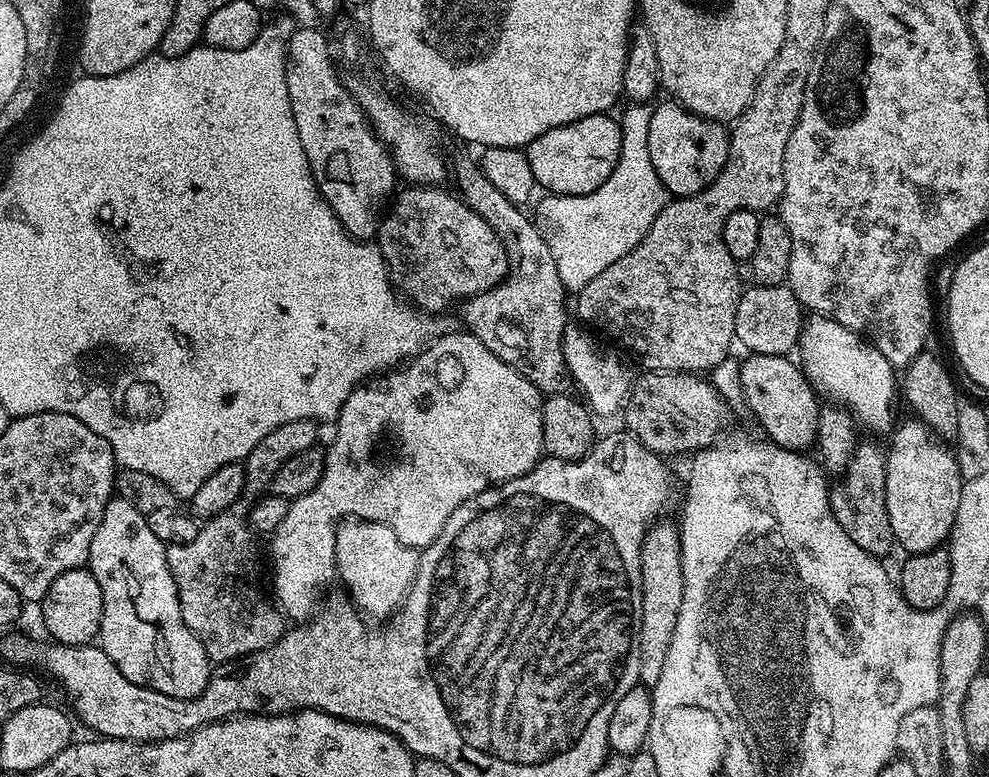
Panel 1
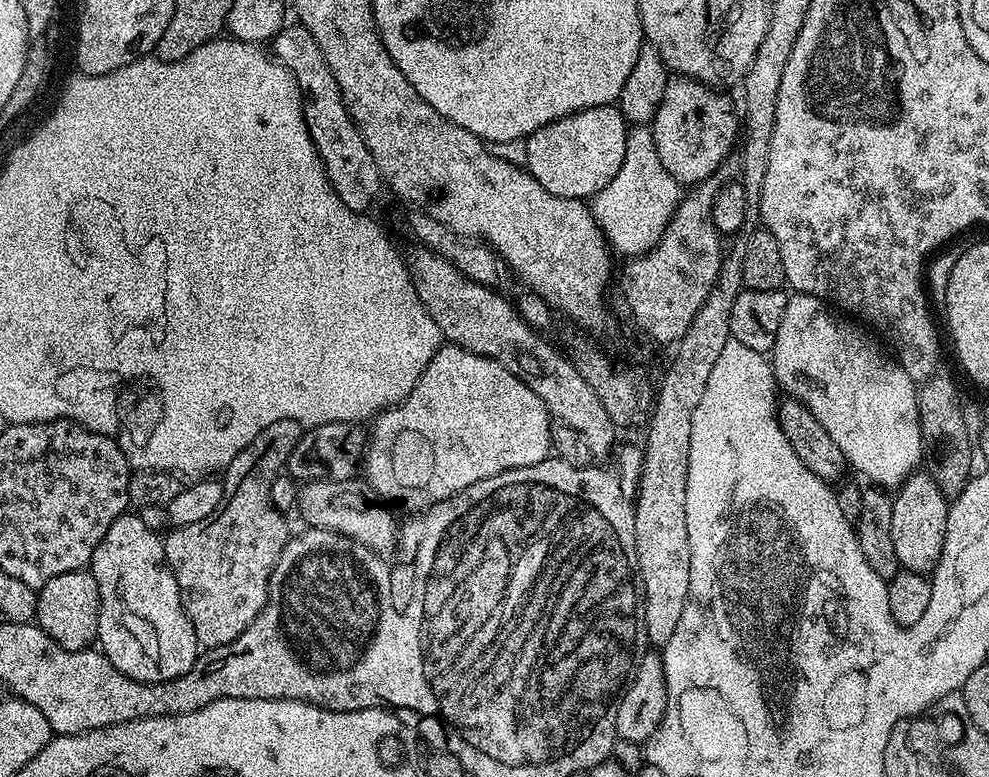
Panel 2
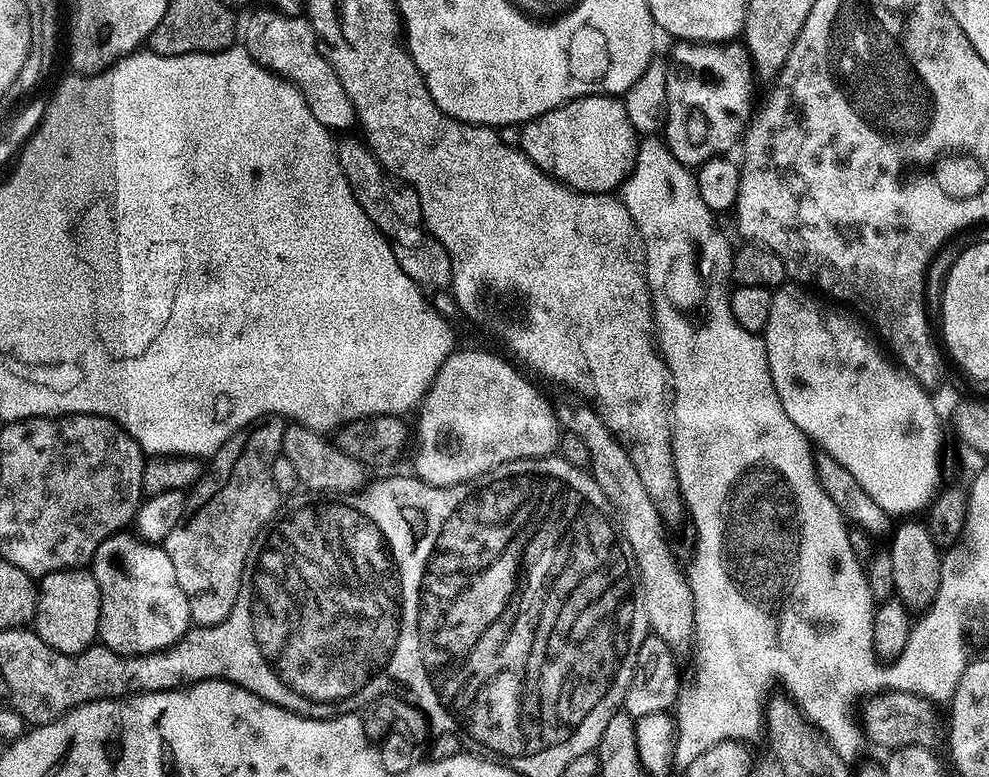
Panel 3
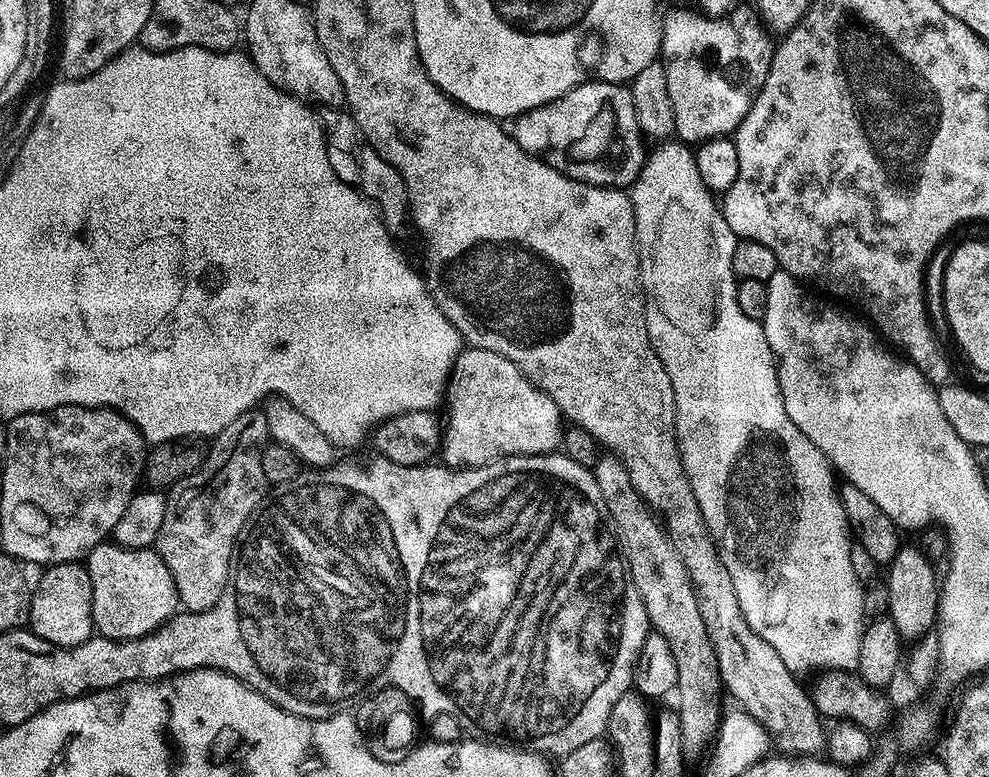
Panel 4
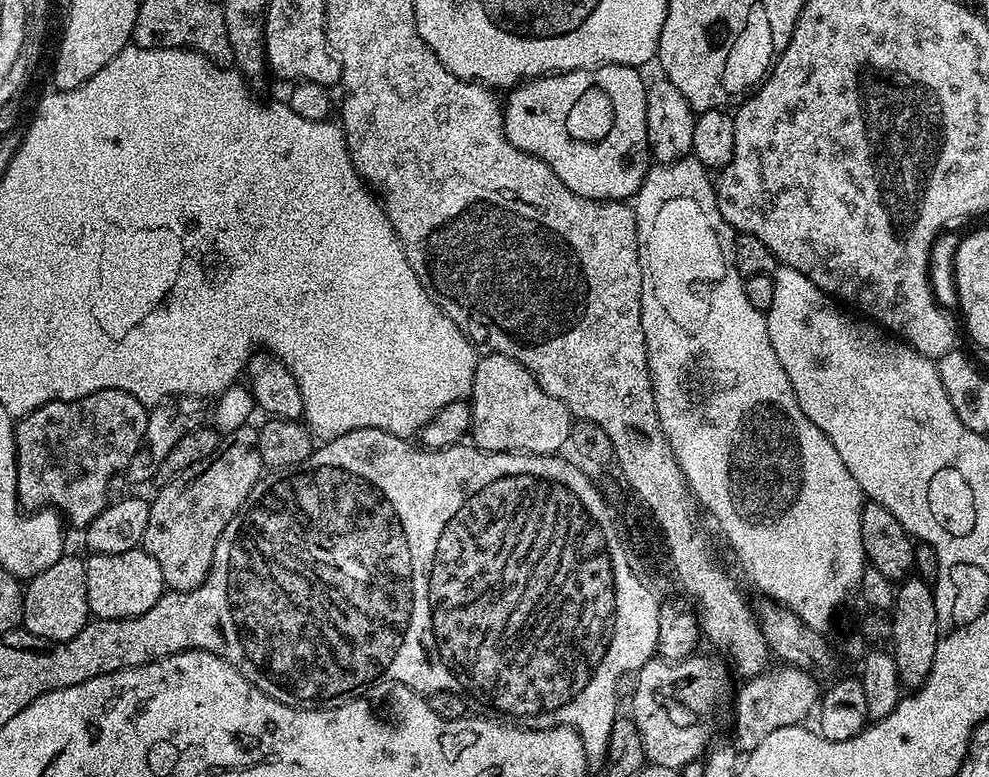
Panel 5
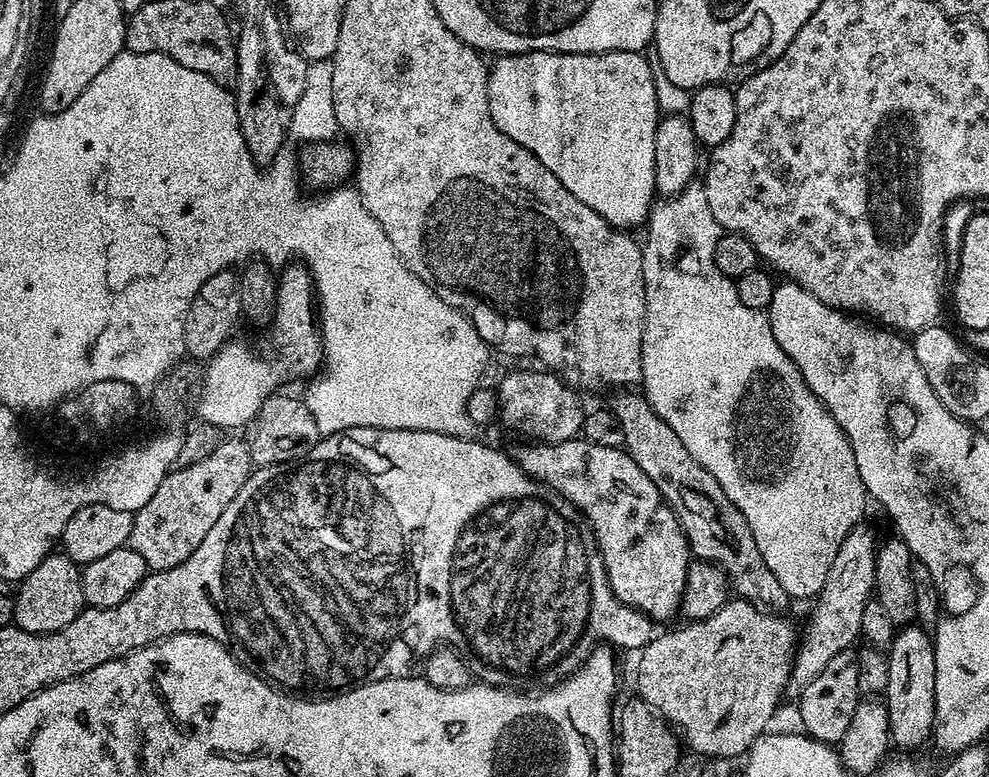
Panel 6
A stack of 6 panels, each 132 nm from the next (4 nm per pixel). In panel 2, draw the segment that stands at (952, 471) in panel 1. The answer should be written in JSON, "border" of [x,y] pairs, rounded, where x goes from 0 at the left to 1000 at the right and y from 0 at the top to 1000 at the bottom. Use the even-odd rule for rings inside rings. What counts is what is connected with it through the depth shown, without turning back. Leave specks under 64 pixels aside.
{"border":[[[927,606],[910,624],[902,646],[904,668],[900,687],[904,687],[904,708],[913,735],[938,739],[946,725],[951,725],[950,714],[953,710],[956,714],[957,710],[954,695],[960,694],[957,677],[960,647],[960,640],[954,638],[952,631],[948,631],[948,620],[944,620],[944,615],[937,606]]]}

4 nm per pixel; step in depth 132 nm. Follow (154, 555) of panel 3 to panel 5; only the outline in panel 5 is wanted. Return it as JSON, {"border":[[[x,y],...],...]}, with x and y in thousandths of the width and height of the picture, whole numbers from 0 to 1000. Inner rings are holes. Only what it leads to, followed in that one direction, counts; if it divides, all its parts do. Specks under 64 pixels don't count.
{"border":[[[132,705],[123,713],[93,713],[90,717],[87,721],[87,770],[89,786],[96,797],[132,798],[155,782],[168,761],[160,723],[142,705]]]}

